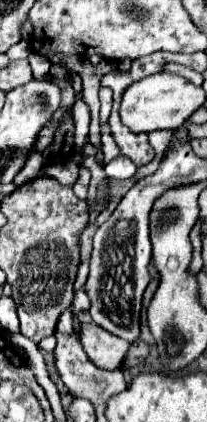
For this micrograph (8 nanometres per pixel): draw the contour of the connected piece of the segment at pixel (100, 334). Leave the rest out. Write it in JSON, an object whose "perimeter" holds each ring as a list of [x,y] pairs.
{"perimeter":[[[97,324],[81,326],[81,344],[91,362],[103,370],[121,370],[121,362],[127,356],[129,342],[105,334]]]}

